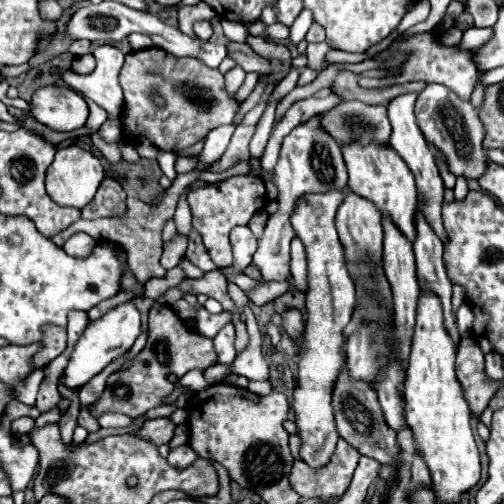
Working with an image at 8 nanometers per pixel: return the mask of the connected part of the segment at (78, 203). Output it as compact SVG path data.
M72 144L64 146L56 152L54 162L48 166L46 172L46 192L48 196L60 204L60 206L74 206L74 208L84 208L96 194L100 182L104 180L104 168L102 162L90 154L88 150Z

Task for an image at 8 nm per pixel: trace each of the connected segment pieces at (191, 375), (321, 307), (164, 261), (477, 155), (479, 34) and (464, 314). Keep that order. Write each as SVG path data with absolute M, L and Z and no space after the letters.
M190 370L184 378L182 378L182 384L192 388L194 392L200 392L200 390L206 390L210 384L204 380L204 370Z
M332 190L328 194L306 194L300 198L294 214L292 214L292 226L298 234L298 238L302 240L304 248L306 248L306 258L308 258L308 290L306 290L306 310L308 310L308 318L306 318L306 328L304 328L304 336L302 336L302 352L298 354L298 372L296 372L296 386L292 392L292 410L296 414L296 428L298 428L298 436L300 436L300 458L310 466L310 468L322 468L334 454L335 447L340 438L336 424L334 424L334 410L332 410L332 390L336 384L336 378L340 374L340 370L344 368L344 358L346 358L346 334L344 328L348 326L352 312L354 312L354 304L356 304L356 290L354 290L354 282L346 270L346 262L344 262L344 250L342 244L338 240L336 234L336 226L334 226L334 216L338 206L344 200L344 190Z
M176 234L172 240L164 242L164 252L162 252L162 258L160 258L160 264L170 270L174 268L182 258L184 258L184 252L186 252L186 246L188 246L188 240L184 238L184 234Z
M428 84L416 100L416 122L426 142L444 156L454 176L478 180L484 174L484 170L488 168L488 156L482 148L484 126L470 102L456 98L456 94L442 84Z
M468 28L460 40L460 50L478 50L492 38L492 28Z
M462 304L456 312L456 318L458 318L458 332L462 338L468 338L472 336L472 310L470 306Z

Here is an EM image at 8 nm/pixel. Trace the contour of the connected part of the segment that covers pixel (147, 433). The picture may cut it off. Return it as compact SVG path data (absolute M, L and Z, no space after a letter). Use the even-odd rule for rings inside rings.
M152 418L152 420L146 420L146 424L136 434L140 434L140 438L152 440L156 446L162 446L172 440L174 428L176 424L170 418Z

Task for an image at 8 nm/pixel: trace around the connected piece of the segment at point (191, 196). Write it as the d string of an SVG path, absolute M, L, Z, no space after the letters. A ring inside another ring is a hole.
M234 176L218 184L208 184L198 190L188 192L188 204L192 210L192 224L200 232L202 242L218 268L232 266L232 246L228 234L234 226L244 226L256 214L256 210L264 208L266 188L260 176Z

